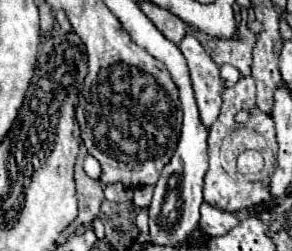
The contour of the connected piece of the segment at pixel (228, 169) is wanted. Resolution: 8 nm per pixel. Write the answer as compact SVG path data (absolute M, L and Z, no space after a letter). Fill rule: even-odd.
M242 76L240 82L232 88L224 90L224 102L218 120L210 126L208 134L208 160L210 168L204 176L204 200L216 208L226 212L238 212L242 208L258 206L270 200L270 178L276 170L276 132L272 124L272 116L260 112L256 106L256 84L252 76ZM246 110L250 118L246 122L236 122L236 114ZM254 148L264 158L264 168L258 174L240 174L236 170L236 158L240 152Z

